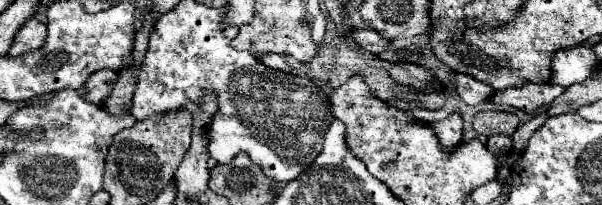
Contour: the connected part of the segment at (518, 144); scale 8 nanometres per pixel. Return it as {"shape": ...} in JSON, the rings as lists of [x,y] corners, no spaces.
{"shape":[[[535,116],[531,122],[519,126],[519,128],[515,130],[515,134],[513,134],[513,150],[515,150],[515,152],[523,152],[523,148],[527,146],[527,142],[529,142],[529,138],[531,138],[531,134],[533,134],[545,120],[547,120],[547,116]]]}

